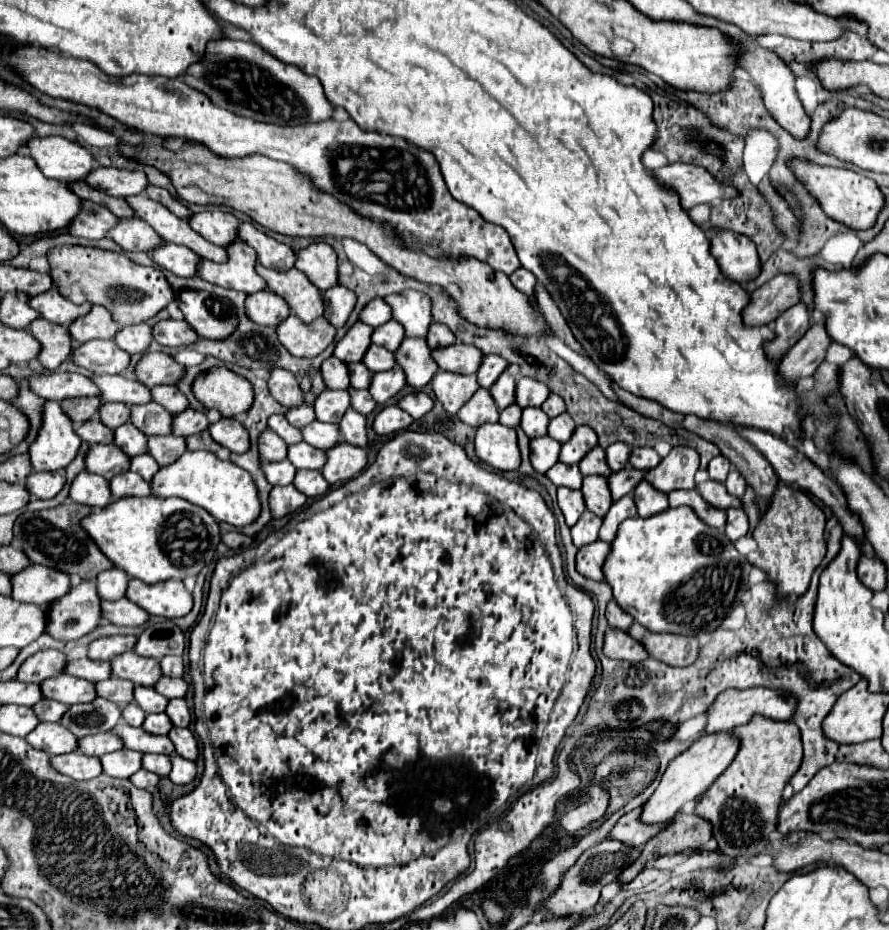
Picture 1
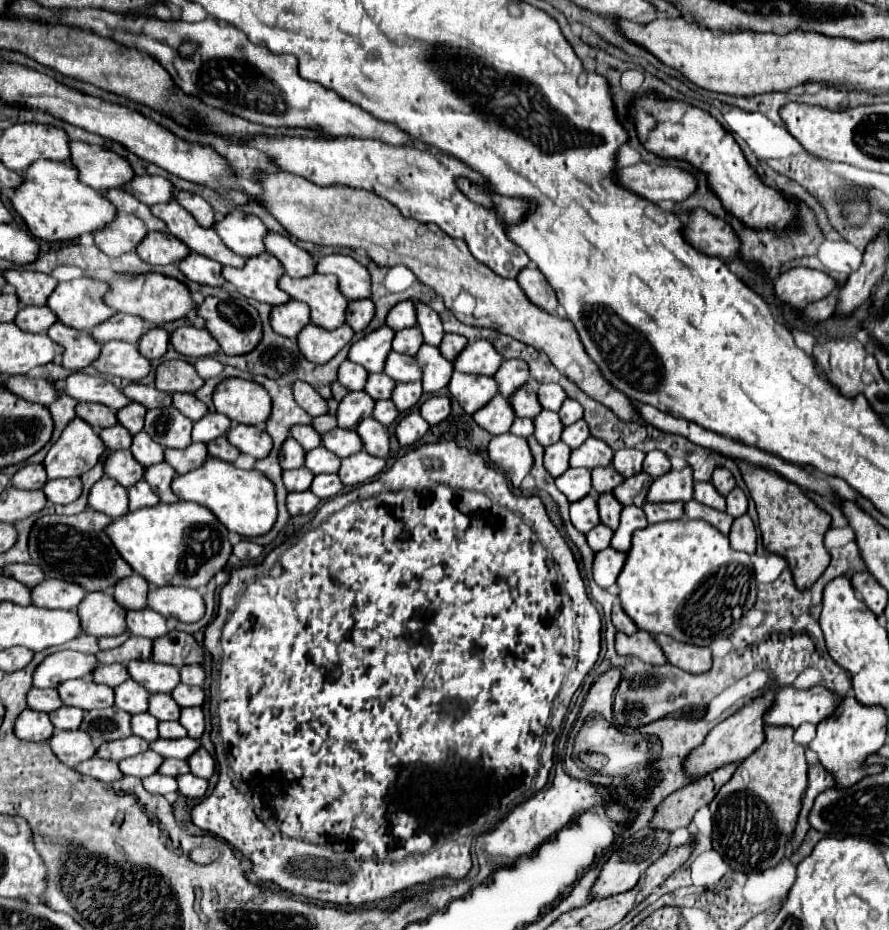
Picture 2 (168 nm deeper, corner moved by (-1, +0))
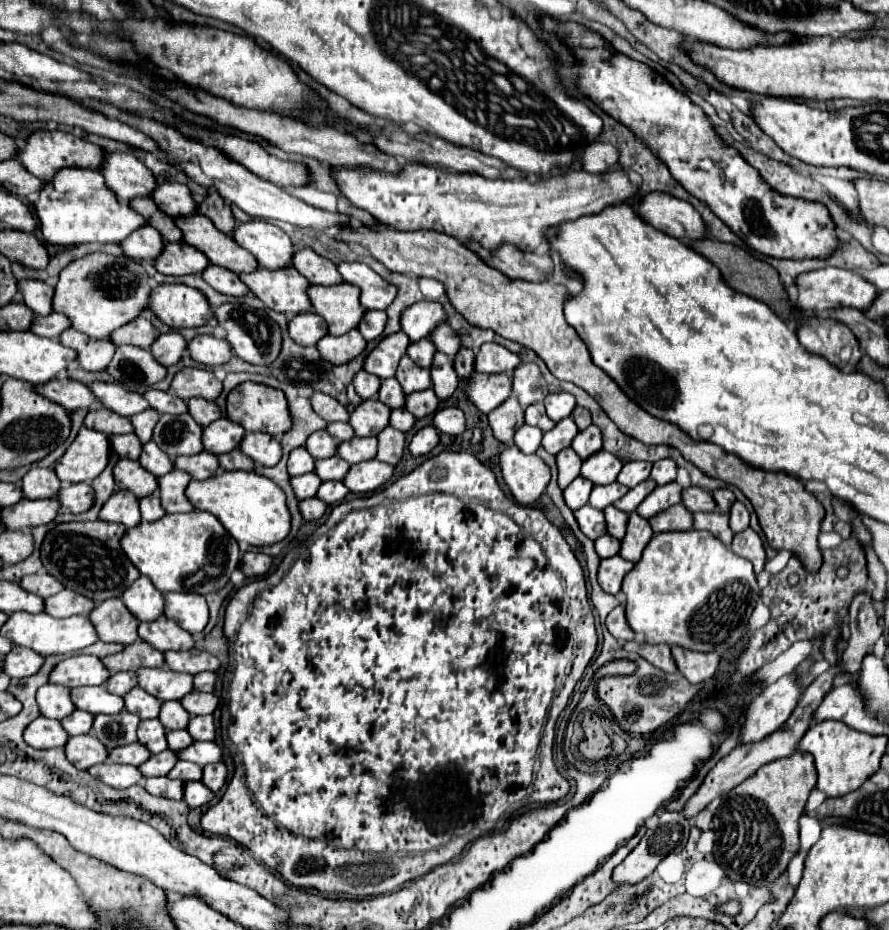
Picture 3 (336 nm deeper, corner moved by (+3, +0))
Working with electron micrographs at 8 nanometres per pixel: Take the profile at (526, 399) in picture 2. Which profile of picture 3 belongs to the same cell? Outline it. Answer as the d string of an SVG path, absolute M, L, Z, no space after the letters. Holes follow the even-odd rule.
M535 403L535 405L529 405L529 407L525 409L525 423L539 427L543 433L545 433L545 431L551 431L551 427L555 427L555 421L551 421L551 419L547 417L543 403Z

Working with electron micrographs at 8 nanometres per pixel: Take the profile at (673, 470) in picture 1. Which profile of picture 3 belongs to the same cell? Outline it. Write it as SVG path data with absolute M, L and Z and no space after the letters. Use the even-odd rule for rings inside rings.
M669 483L669 485L661 485L657 487L639 507L637 507L637 513L643 517L643 519L651 519L653 515L665 511L667 507L671 505L677 505L681 501L681 485L679 483Z

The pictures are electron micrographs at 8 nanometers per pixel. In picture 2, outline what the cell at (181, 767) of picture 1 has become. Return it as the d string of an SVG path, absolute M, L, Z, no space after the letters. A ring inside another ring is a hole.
M193 773L177 775L175 779L177 779L177 783L179 783L179 793L183 793L185 797L199 799L199 797L203 797L203 793L207 791L207 781L195 777Z

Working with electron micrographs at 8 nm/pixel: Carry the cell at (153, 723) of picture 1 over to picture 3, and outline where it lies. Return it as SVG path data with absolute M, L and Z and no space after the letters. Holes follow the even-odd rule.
M169 731L167 733L167 741L169 741L169 749L171 751L183 751L187 745L193 743L191 735L187 731Z

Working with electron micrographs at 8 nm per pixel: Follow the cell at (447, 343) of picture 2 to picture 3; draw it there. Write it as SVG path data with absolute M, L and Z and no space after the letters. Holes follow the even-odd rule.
M461 349L459 355L455 357L455 371L457 371L457 375L459 375L461 379L471 377L471 375L475 373L473 363L475 363L475 355L473 355L473 351L471 351L471 349Z

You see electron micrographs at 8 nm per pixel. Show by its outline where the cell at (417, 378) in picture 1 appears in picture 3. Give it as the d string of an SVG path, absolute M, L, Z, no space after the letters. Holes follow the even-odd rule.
M435 353L435 361L431 367L431 379L433 379L433 391L437 393L439 399L449 399L457 387L459 387L459 377L455 375L453 359L443 353Z

